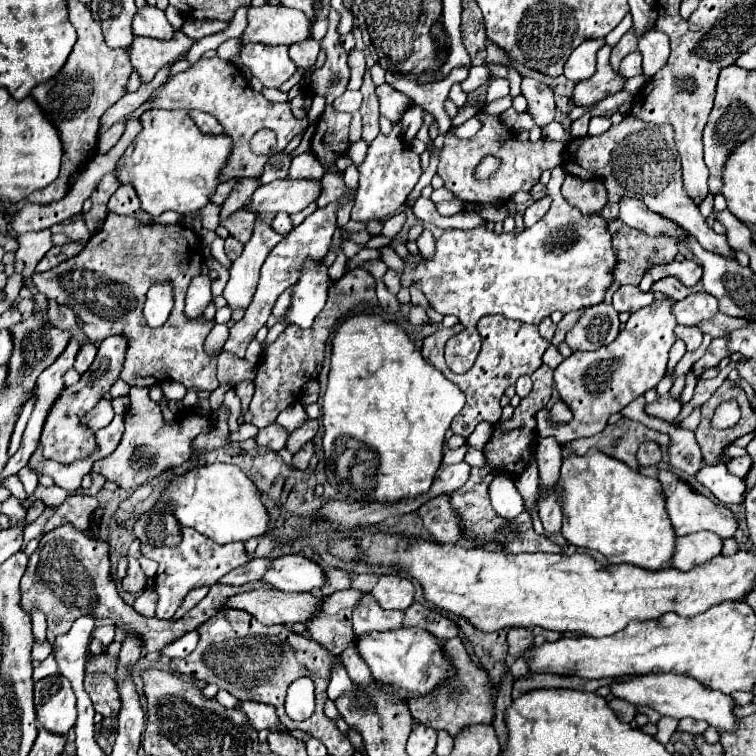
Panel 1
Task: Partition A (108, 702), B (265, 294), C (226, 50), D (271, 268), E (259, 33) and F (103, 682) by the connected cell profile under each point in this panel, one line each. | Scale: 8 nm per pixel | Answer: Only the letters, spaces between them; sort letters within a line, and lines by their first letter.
A F
B D
C
E

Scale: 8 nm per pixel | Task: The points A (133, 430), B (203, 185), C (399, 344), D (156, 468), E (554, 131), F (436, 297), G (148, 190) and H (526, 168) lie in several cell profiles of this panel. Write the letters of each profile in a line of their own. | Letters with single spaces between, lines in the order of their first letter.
A D
B G
C
E
F
H

